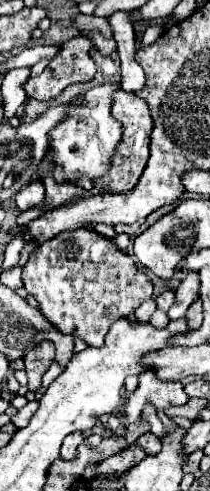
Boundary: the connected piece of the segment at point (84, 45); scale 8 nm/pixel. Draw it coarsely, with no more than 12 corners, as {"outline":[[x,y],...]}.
{"outline":[[78,35],[38,77],[24,83],[38,101],[94,79],[92,43]]}

